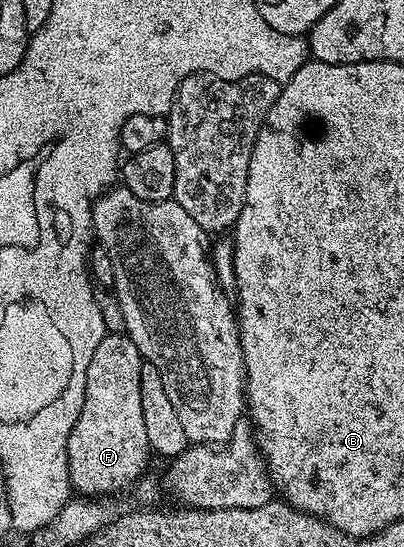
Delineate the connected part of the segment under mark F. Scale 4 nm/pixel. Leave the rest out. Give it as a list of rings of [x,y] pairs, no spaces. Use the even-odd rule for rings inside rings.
[[[107,333],[105,338],[100,340],[100,348],[92,352],[92,364],[88,364],[88,376],[84,388],[84,404],[80,408],[80,416],[72,428],[72,436],[68,438],[68,472],[70,473],[71,487],[82,496],[118,496],[121,490],[126,490],[135,485],[147,473],[146,465],[152,459],[152,451],[148,444],[148,435],[144,429],[144,412],[140,408],[140,372],[144,359],[142,353],[136,348],[136,344],[125,333]]]

